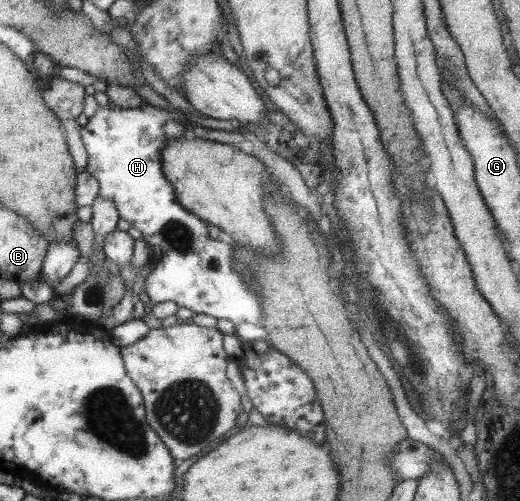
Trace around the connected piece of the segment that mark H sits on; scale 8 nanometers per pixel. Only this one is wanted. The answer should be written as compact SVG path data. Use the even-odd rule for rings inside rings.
M143 102L143 106L141 108L130 108L123 109L119 106L110 104L110 107L99 106L99 109L96 111L96 114L92 115L92 118L88 119L87 124L82 125L80 129L81 139L86 147L87 153L89 154L86 171L100 184L100 188L98 190L98 196L108 199L114 202L116 205L116 211L118 211L118 217L120 219L127 220L130 223L130 227L134 227L142 233L141 240L144 240L151 249L153 253L151 253L150 258L154 259L153 269L147 274L145 277L146 284L146 294L150 296L150 301L152 304L159 304L164 302L175 302L178 307L184 307L190 309L195 313L196 316L200 314L206 314L207 316L212 316L212 318L226 319L230 322L233 322L235 325L242 324L242 322L251 322L252 324L261 325L262 316L262 305L260 305L260 296L255 292L255 290L251 290L250 286L247 286L247 282L243 281L243 278L232 268L232 263L235 261L233 258L234 249L228 244L224 244L219 241L212 241L209 236L208 226L209 224L206 221L198 218L198 216L192 214L188 210L185 210L179 204L178 198L176 197L174 186L170 184L170 182L164 177L164 172L162 171L162 162L160 161L160 151L162 145L170 139L176 137L185 137L185 134L190 134L190 136L194 136L193 128L197 125L190 123L188 121L188 125L186 123L182 123L177 121L176 119L172 119L171 112L165 109L160 109L158 107L154 107L147 103Z

